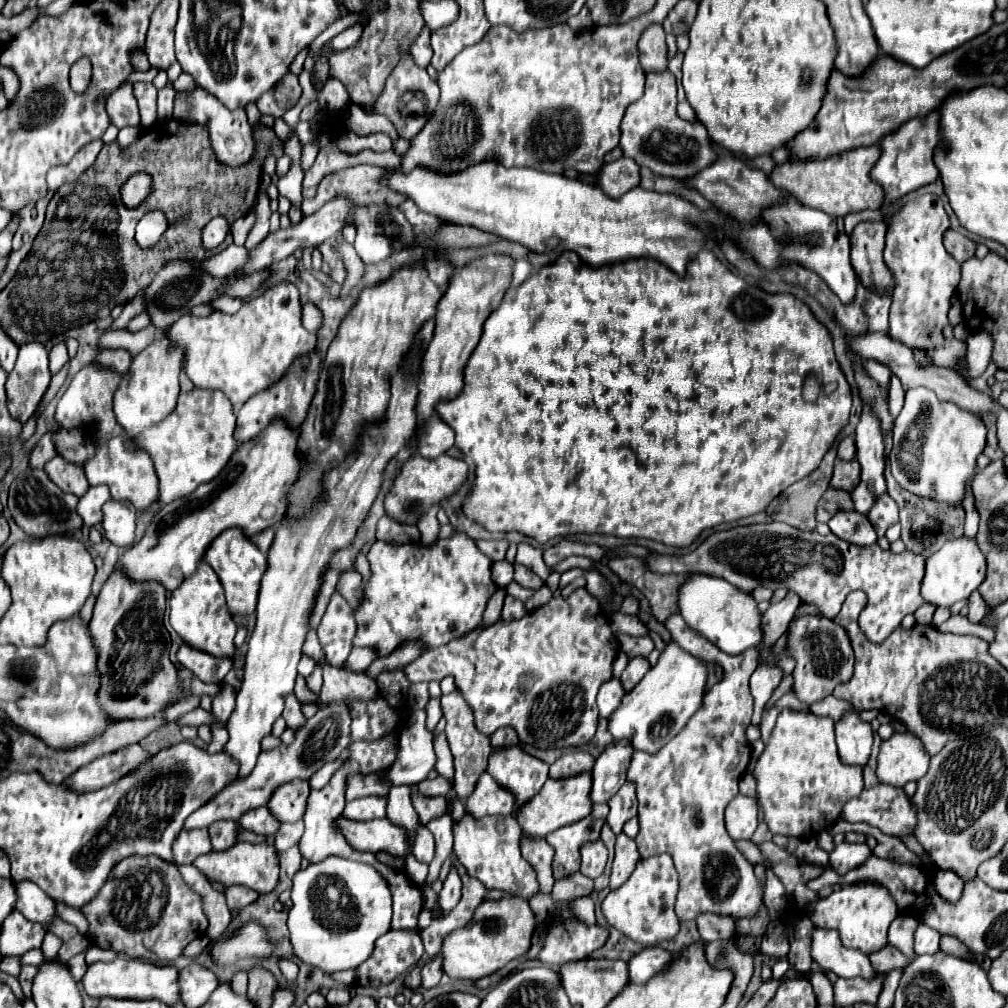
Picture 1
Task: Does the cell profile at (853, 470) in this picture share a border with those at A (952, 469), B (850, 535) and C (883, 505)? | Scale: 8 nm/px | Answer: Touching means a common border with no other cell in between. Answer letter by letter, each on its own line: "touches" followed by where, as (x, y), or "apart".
A: apart
B: apart
C: apart

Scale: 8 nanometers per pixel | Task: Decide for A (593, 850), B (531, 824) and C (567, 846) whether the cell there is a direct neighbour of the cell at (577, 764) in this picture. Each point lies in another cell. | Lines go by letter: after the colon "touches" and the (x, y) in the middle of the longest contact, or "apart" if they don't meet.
A: apart
B: touches (568, 777)
C: apart

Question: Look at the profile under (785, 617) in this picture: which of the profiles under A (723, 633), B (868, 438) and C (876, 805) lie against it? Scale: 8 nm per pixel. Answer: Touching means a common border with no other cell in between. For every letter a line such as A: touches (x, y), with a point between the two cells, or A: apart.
A: touches (761, 628)
B: apart
C: apart

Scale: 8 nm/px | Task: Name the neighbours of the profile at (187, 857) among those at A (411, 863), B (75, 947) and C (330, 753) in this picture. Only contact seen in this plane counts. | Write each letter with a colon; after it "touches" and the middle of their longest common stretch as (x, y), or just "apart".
A: apart
B: apart
C: touches (195, 828)

